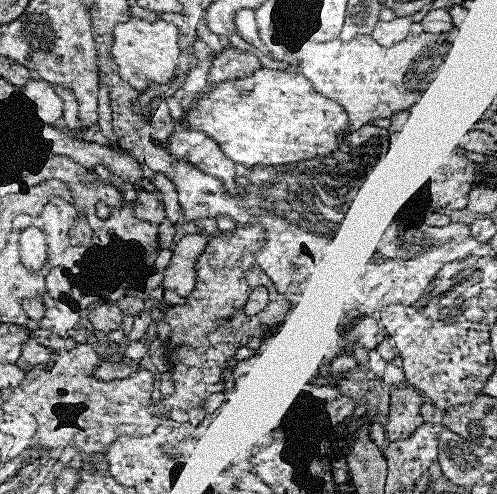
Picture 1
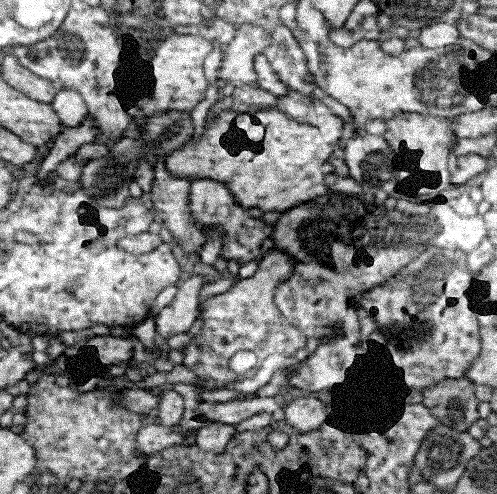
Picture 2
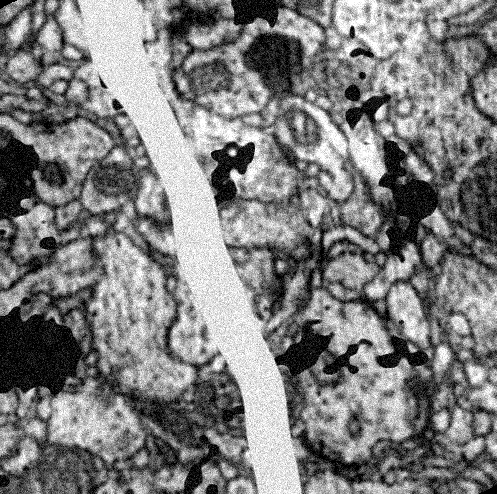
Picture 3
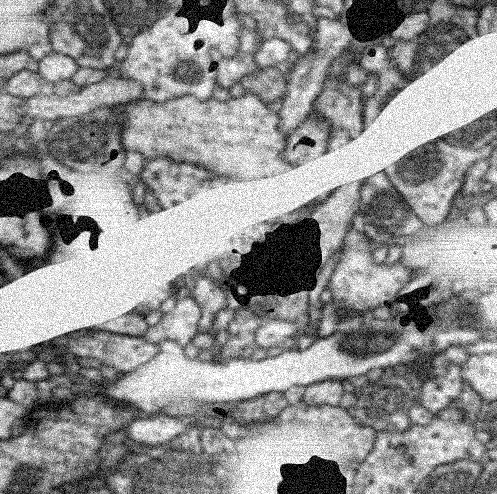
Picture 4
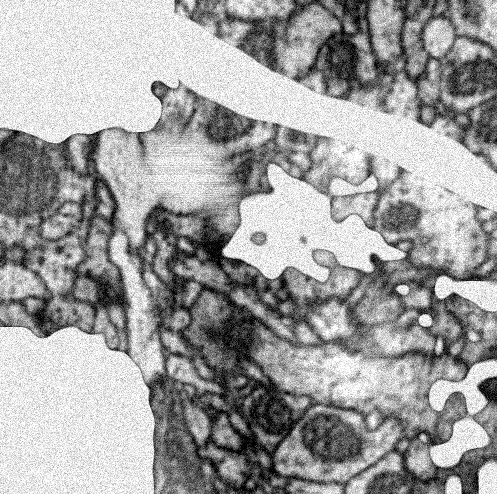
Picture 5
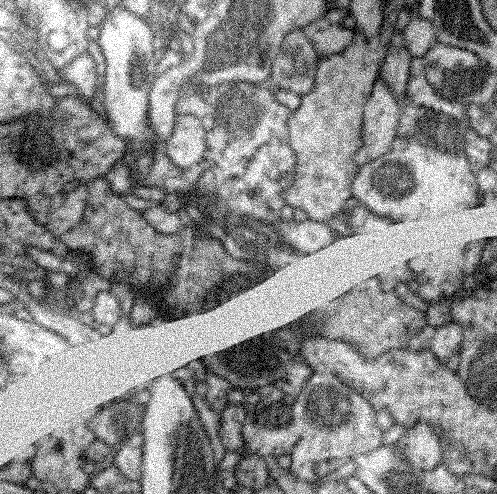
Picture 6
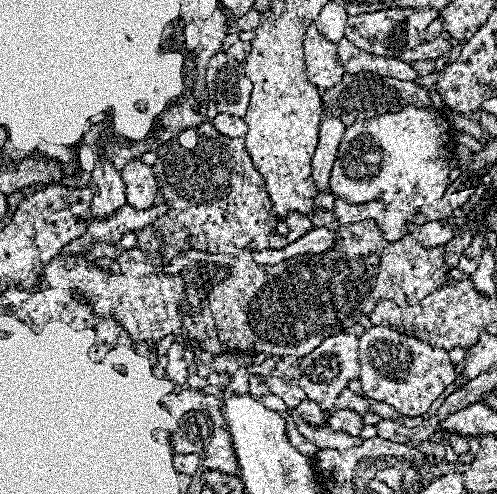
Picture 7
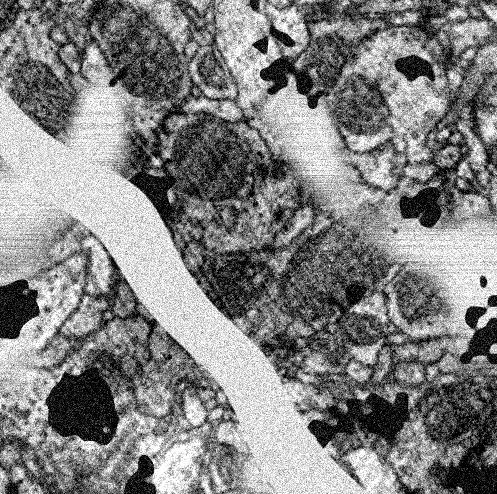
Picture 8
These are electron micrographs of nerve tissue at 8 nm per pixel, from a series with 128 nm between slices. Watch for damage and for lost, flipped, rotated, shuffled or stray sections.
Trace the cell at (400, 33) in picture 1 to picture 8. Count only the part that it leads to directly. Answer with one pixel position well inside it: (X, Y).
(425, 304)

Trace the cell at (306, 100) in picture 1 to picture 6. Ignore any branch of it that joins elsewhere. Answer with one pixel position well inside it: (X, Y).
(324, 134)

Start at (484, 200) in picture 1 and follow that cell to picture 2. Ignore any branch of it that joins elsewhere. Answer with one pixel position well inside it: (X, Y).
(468, 167)

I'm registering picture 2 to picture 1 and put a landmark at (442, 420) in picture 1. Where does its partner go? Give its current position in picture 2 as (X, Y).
(421, 410)

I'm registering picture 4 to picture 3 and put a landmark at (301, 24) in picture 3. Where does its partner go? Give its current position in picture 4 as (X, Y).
(442, 397)

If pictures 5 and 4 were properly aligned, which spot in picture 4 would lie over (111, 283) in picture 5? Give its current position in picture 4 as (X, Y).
(280, 392)

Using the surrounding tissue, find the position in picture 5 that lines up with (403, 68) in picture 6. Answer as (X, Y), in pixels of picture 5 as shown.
(423, 71)

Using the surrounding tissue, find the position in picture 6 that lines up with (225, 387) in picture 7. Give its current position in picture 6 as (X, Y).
(166, 399)

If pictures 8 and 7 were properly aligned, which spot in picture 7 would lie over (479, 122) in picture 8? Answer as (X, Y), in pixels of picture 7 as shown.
(494, 214)

